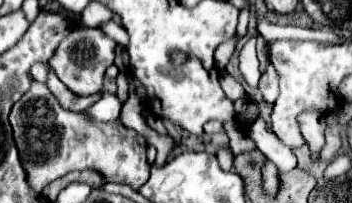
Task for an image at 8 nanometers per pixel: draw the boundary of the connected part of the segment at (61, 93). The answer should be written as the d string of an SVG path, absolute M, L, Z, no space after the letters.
M49 71L47 87L49 87L49 91L57 97L57 101L61 103L63 109L75 111L75 113L85 111L89 105L93 105L93 103L97 102L97 99L101 99L101 93L95 93L95 95L89 96L79 96L75 95L75 93L71 93L71 91L53 75L53 71Z

